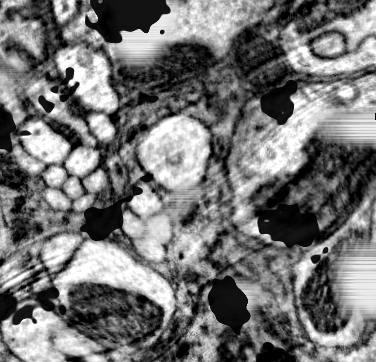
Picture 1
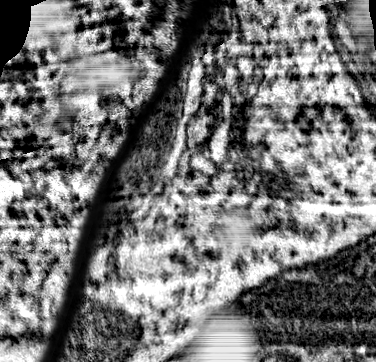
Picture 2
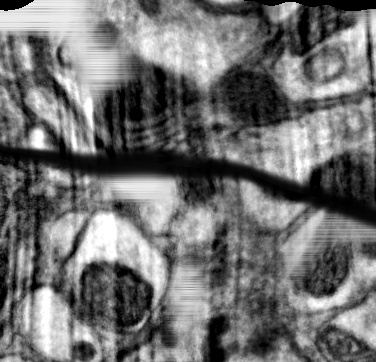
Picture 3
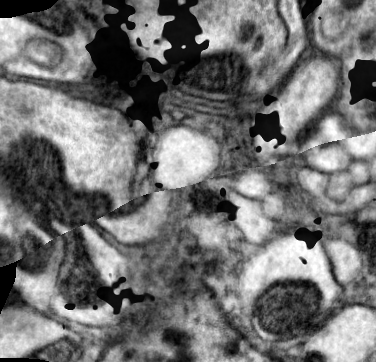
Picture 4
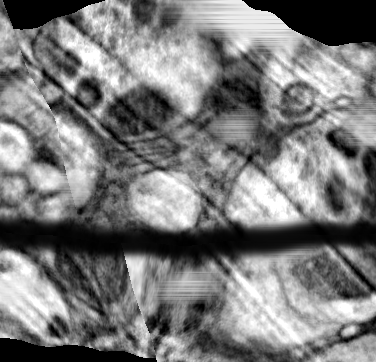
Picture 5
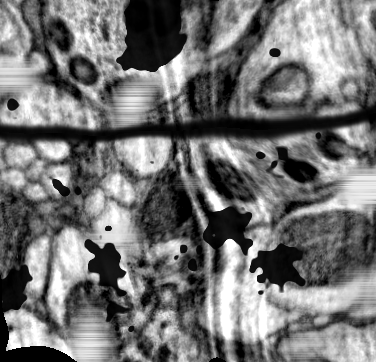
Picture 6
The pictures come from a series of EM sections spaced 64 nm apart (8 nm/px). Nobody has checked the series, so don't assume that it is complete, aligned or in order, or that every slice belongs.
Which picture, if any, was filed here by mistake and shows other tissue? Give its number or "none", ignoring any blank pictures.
2

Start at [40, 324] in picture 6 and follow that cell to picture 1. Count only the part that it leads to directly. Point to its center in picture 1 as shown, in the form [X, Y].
[29, 331]

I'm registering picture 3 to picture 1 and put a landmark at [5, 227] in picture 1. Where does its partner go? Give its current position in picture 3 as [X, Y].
[16, 208]

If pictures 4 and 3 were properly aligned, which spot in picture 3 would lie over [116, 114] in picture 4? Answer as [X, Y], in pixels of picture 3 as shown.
[243, 133]

